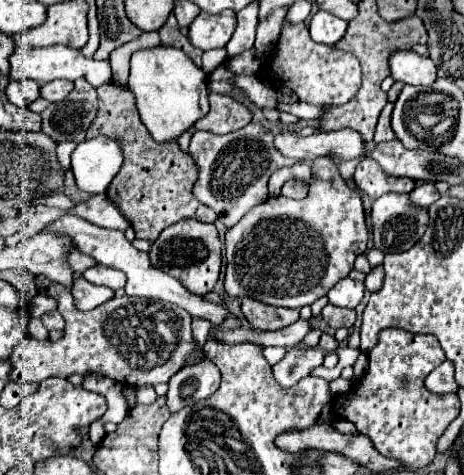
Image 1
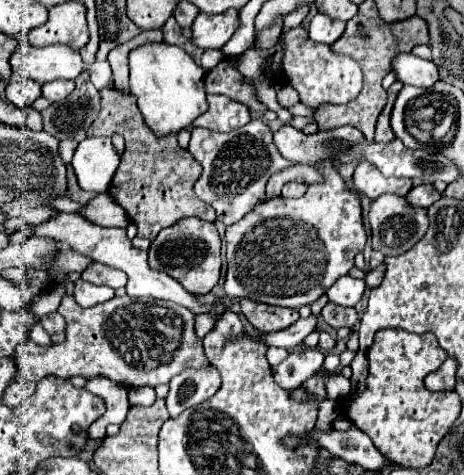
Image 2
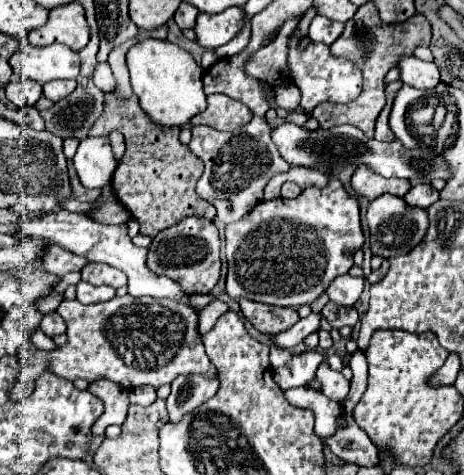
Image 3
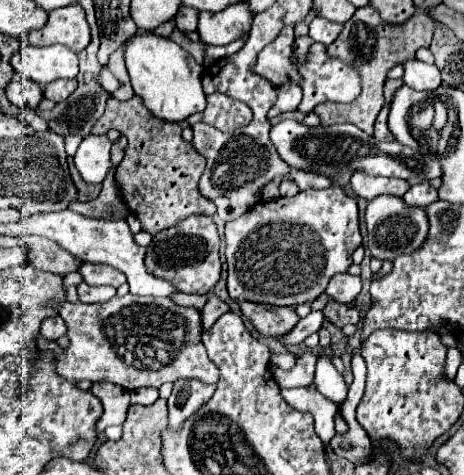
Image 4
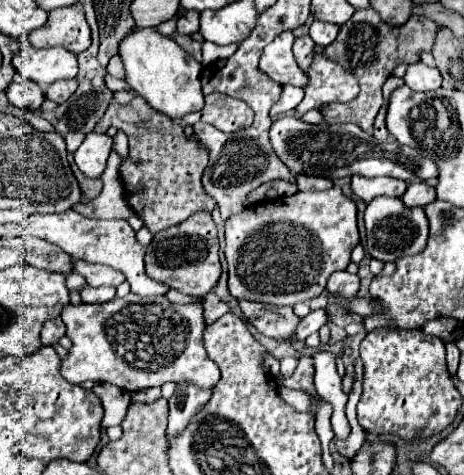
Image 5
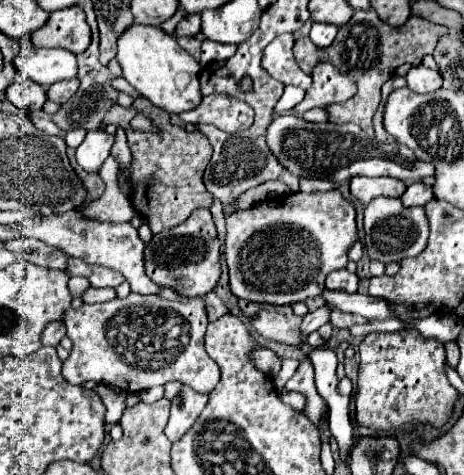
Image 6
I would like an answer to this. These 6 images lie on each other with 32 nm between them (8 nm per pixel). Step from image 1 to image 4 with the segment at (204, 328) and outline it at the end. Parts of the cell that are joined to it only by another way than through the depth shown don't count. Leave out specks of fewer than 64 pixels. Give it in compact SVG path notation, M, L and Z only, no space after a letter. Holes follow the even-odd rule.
M210 294L208 304L202 308L202 330L212 328L212 324L214 324L222 314L226 314L228 310L230 310L230 308L228 308L226 302L222 302L218 296Z

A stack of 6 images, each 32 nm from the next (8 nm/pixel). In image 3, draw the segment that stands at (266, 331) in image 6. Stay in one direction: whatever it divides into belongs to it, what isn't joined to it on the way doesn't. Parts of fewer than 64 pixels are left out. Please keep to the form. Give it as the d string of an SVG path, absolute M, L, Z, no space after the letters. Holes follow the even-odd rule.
M240 300L240 302L246 320L262 334L284 332L300 318L294 308L278 308L278 306L252 302L252 300Z

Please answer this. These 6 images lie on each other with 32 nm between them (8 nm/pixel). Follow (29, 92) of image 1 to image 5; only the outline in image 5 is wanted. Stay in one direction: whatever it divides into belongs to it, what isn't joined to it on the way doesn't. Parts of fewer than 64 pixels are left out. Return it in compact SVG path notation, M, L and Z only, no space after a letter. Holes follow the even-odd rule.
M20 80L20 82L12 82L6 88L6 96L10 100L10 104L14 104L16 108L22 110L38 110L40 104L44 102L44 92L38 84L34 84L32 80Z

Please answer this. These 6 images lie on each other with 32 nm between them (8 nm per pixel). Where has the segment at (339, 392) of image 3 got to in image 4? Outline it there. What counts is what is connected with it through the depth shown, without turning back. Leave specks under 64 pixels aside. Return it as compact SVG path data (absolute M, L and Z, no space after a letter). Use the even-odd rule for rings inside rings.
M320 356L318 364L316 364L316 390L322 392L328 400L336 402L338 406L346 400L346 392L348 392L348 386L342 378L342 374L332 366L330 358L328 356Z

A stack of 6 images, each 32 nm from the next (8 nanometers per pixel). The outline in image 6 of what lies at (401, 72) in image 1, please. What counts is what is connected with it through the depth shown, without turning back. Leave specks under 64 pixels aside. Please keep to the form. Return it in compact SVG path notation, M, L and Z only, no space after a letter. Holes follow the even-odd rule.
M418 64L408 70L406 82L408 82L408 88L412 88L414 92L430 94L442 86L442 76L438 70L430 70L424 64Z

